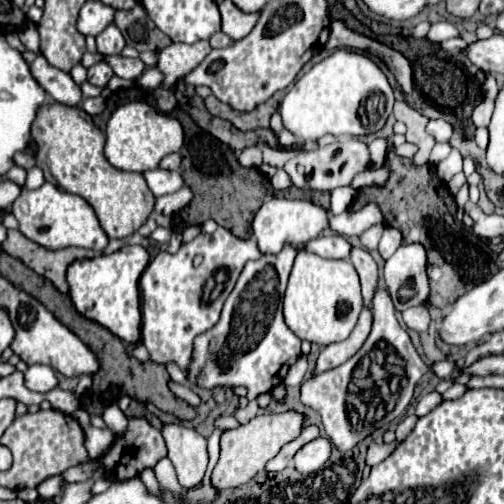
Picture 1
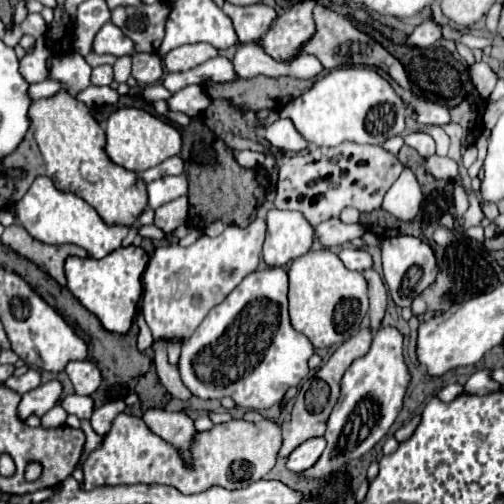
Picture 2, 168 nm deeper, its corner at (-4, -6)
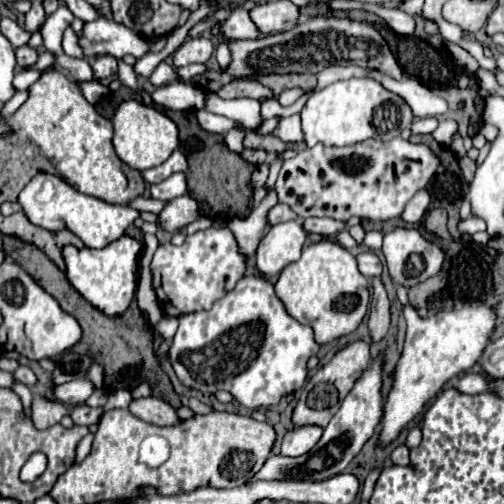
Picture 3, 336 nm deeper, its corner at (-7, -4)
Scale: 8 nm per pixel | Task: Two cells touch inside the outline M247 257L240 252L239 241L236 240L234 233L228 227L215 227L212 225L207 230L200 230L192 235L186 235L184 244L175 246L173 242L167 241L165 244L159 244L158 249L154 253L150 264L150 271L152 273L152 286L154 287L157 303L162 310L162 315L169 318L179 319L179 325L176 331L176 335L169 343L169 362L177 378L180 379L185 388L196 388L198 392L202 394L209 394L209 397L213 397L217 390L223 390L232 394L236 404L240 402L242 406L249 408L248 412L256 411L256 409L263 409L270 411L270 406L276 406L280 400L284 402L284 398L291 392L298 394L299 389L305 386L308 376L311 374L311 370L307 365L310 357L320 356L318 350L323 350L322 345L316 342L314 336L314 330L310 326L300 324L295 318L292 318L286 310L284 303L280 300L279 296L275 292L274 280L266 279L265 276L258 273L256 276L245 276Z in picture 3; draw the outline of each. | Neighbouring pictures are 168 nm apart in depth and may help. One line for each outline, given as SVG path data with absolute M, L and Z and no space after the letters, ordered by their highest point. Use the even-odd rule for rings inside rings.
M212 225L207 230L200 230L192 235L186 235L184 244L175 246L167 241L159 244L150 264L152 273L152 286L154 287L157 303L162 310L162 315L177 318L196 312L210 310L213 304L225 296L236 282L245 276L247 257L240 252L239 241L228 227L215 227Z
M258 273L240 278L210 310L180 316L176 335L169 343L169 362L188 390L189 387L196 388L209 397L213 397L217 390L223 390L232 394L236 404L240 402L249 408L248 412L256 409L270 411L270 406L276 406L280 400L284 402L288 394L298 394L299 389L305 386L311 374L308 359L320 356L318 350L323 350L323 347L316 342L314 330L288 314L284 303L276 295L274 280Z

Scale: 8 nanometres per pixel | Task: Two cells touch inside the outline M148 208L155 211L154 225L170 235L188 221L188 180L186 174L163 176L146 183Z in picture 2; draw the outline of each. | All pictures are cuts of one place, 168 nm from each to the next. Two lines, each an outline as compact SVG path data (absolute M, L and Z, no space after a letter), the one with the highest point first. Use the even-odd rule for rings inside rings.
M186 174L163 176L146 183L148 208L156 210L159 206L188 195L188 180Z
M188 195L175 198L175 200L159 206L154 211L154 225L160 228L163 233L170 235L178 226L188 221L188 215L190 213Z

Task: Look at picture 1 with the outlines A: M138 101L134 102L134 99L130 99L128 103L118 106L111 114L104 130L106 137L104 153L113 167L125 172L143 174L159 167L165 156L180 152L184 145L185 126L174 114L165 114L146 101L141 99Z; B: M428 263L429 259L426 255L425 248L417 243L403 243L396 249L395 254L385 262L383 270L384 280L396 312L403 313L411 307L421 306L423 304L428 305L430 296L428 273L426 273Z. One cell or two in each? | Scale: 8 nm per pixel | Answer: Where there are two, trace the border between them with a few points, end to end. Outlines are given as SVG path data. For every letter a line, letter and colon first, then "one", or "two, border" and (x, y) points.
A: one
B: one

